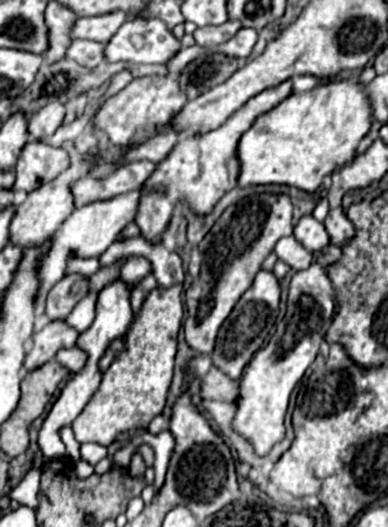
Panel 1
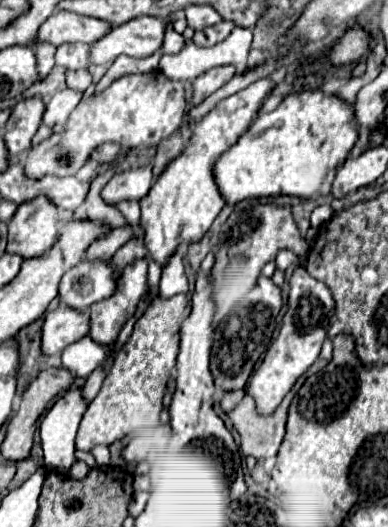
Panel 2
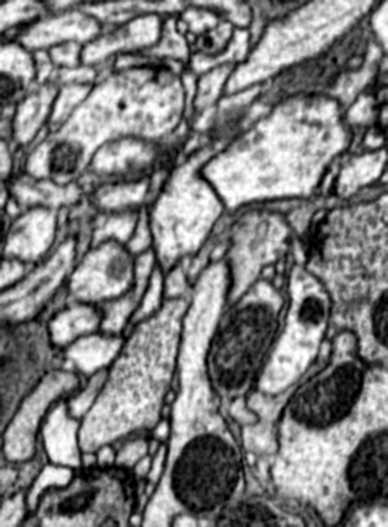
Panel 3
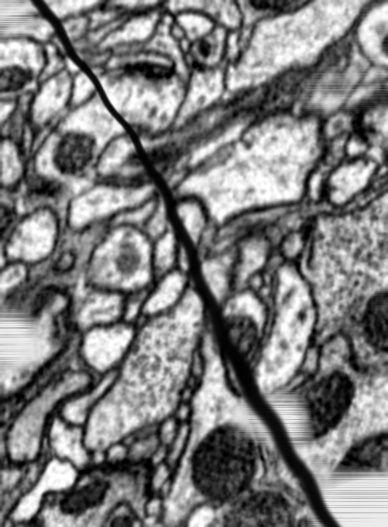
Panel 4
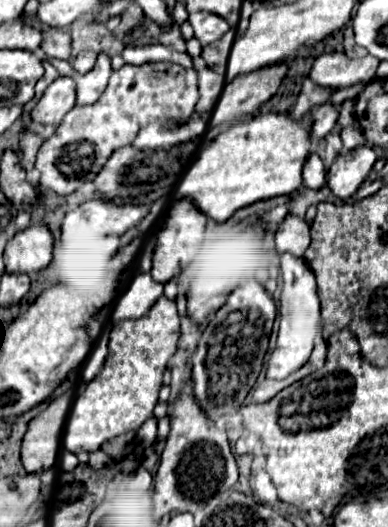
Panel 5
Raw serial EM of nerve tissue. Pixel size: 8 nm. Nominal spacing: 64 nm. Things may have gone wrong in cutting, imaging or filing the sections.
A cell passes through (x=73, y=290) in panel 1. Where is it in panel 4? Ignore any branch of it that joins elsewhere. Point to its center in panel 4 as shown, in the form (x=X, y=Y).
(x=123, y=263)

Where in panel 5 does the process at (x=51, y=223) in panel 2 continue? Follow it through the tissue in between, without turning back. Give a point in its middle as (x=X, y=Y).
(x=30, y=249)

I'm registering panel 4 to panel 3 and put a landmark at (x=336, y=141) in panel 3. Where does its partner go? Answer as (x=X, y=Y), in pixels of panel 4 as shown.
(x=325, y=148)

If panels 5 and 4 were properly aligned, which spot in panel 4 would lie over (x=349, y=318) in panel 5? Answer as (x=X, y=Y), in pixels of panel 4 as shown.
(x=346, y=325)

